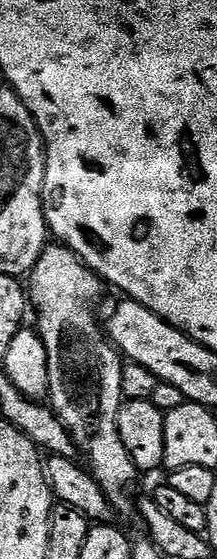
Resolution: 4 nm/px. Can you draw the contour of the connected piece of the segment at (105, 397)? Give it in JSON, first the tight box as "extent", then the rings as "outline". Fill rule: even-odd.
{"extent":[28,242,140,513],"outline":[[[61,242],[51,243],[45,248],[36,266],[28,274],[28,300],[33,307],[34,304],[38,307],[36,328],[48,350],[49,407],[53,408],[54,413],[64,422],[79,453],[83,457],[86,455],[85,463],[88,465],[88,471],[106,492],[111,509],[115,513],[133,513],[136,504],[133,499],[130,501],[126,491],[133,486],[134,479],[139,479],[140,473],[138,467],[130,460],[128,450],[124,450],[124,442],[118,429],[118,415],[124,403],[120,386],[124,357],[114,347],[100,320],[98,324],[98,316],[94,313],[94,303],[101,298],[102,288],[104,289],[104,284],[100,277],[86,267],[72,249]]]}

